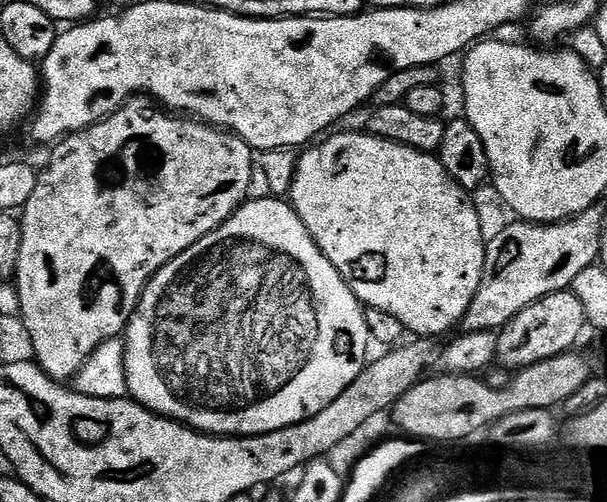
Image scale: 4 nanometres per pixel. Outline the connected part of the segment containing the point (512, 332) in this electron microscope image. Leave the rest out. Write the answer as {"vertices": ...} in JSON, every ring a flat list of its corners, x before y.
{"vertices":[[571,289,559,290,522,308,506,323,496,339,495,361,508,372,524,370,542,360,569,353,583,330,586,330,586,323,582,302,572,294]]}

